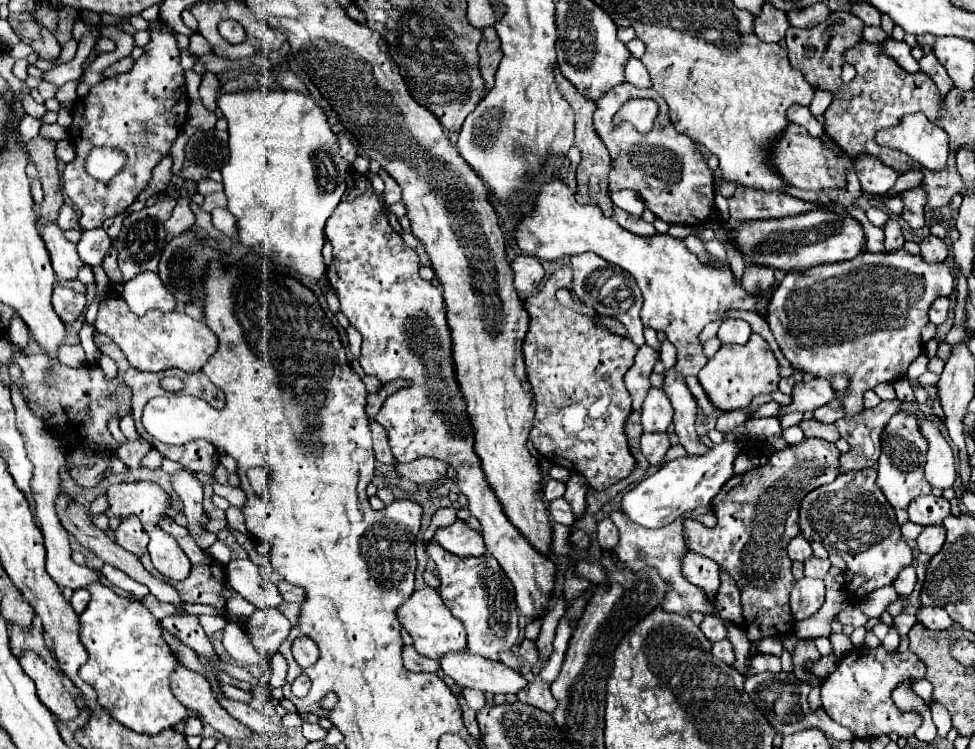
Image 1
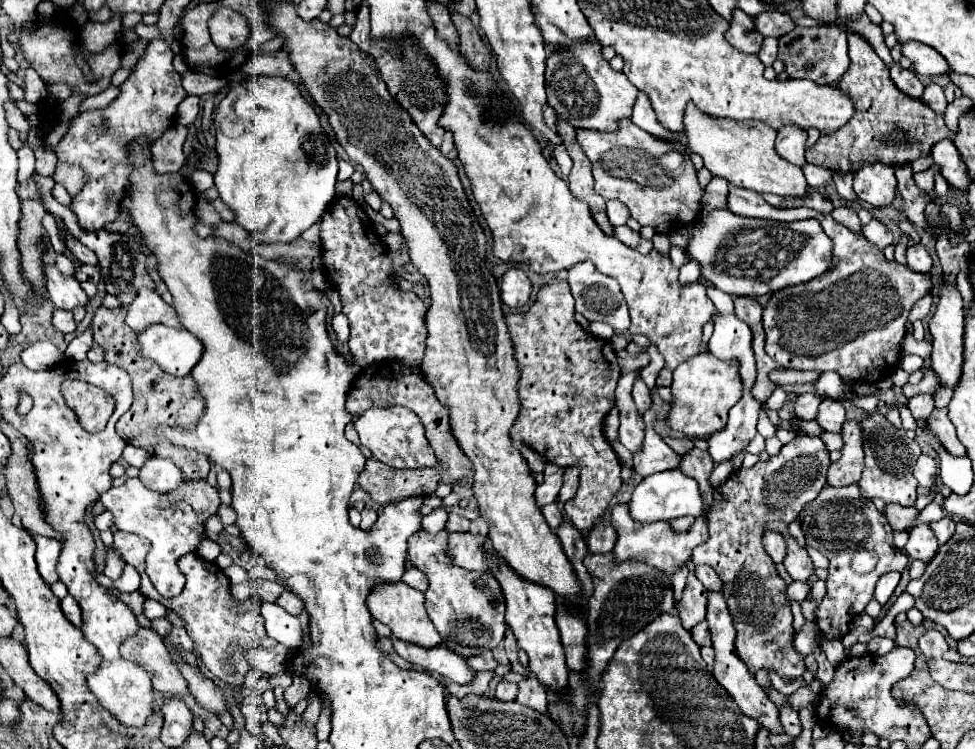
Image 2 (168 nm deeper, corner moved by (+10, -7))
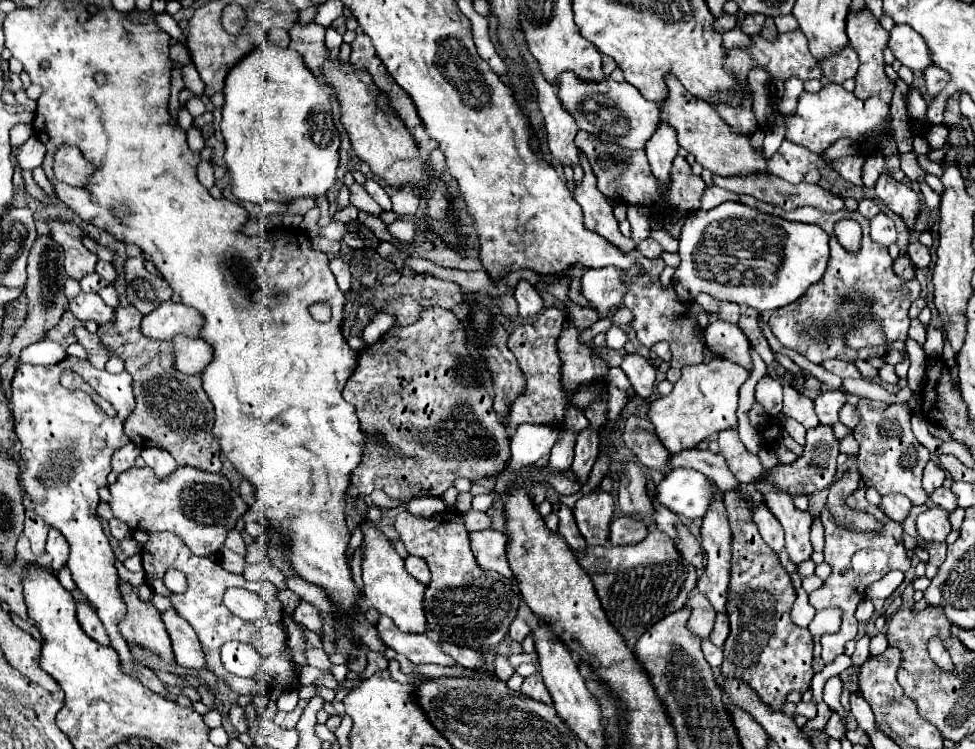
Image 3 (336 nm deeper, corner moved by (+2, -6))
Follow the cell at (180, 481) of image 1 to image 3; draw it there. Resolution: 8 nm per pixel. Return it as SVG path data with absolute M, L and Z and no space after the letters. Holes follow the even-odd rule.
M144 448L142 458L158 476L168 476L178 466L176 460L166 450L160 450L160 448Z

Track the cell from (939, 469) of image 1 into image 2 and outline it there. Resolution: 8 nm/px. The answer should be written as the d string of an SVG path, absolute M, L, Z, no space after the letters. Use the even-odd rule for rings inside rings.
M920 455L916 465L914 465L914 477L920 487L932 489L936 485L936 475L938 475L938 463L930 455Z

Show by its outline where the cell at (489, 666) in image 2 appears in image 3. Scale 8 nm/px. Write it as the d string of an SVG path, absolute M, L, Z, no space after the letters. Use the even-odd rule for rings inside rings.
M442 642L440 648L444 648L444 652L448 656L454 658L454 662L462 668L476 668L476 666L482 666L484 660L482 660L482 654L476 652L476 650L470 650L470 648L460 648L460 646L454 646L454 644L446 644Z

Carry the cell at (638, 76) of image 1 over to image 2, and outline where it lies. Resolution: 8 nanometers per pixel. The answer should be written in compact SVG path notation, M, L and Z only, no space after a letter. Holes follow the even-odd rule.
M638 91L638 97L636 97L632 121L634 121L640 129L644 129L644 131L648 131L648 133L652 133L652 135L656 135L656 137L664 137L664 139L670 139L670 141L676 139L674 133L666 131L666 129L656 121L656 113L654 113L654 109L652 109L652 103L648 101L648 95L644 95L644 93L640 93L640 91Z

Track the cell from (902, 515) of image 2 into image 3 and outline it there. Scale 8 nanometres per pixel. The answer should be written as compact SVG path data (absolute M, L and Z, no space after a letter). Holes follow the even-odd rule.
M902 494L882 496L882 500L880 500L878 506L880 506L880 510L882 510L888 518L892 518L892 520L896 520L896 522L904 522L904 518L908 516L908 512L910 512L910 508L912 508L910 500L908 500L906 496L902 496Z

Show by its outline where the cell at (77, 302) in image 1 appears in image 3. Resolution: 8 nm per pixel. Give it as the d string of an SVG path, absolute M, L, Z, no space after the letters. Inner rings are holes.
M76 328L76 338L78 342L86 348L88 352L88 362L96 368L104 368L106 362L108 362L108 352L104 350L100 338L96 334L90 334L86 328Z

